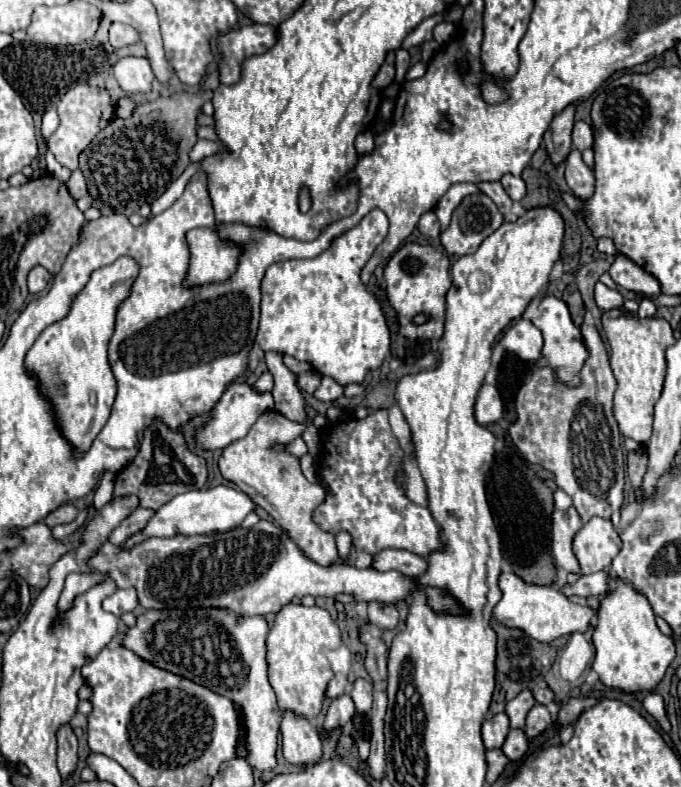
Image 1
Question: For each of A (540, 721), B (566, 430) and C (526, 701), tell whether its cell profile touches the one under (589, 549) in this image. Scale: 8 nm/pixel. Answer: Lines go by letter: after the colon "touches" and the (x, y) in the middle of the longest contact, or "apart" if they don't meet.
A: apart
B: touches (599, 516)
C: apart

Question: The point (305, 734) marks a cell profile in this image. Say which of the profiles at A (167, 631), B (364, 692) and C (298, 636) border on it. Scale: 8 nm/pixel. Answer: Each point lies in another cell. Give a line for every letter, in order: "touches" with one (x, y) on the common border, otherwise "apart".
A: touches (280, 722)
B: apart
C: touches (298, 715)

